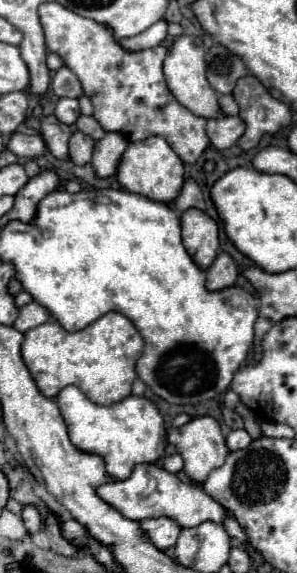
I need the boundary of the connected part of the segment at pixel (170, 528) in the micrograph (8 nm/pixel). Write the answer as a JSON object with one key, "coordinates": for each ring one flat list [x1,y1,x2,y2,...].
{"coordinates":[[158,517,158,519,144,519,140,523,140,529,146,533,148,541,160,549,166,551,168,547,176,545,176,539,180,535,180,527,168,519,168,517]]}

